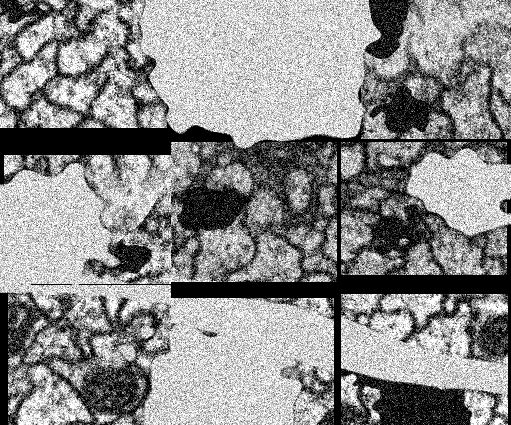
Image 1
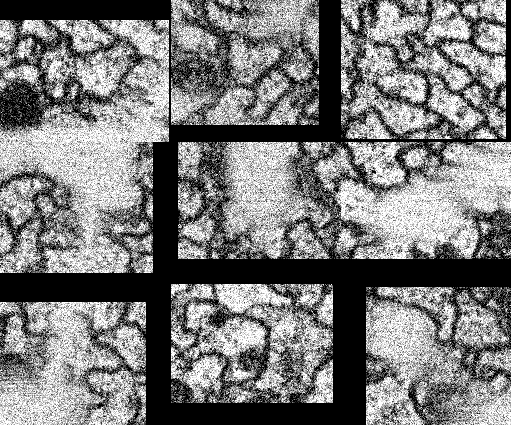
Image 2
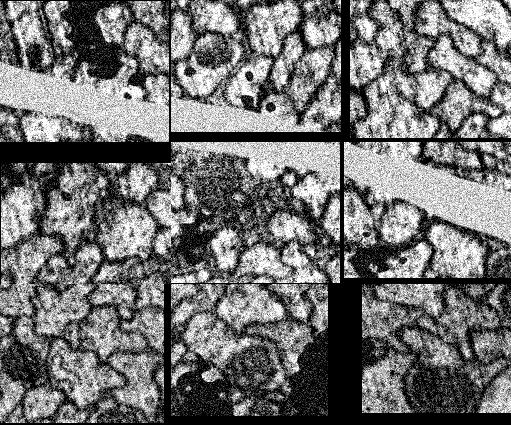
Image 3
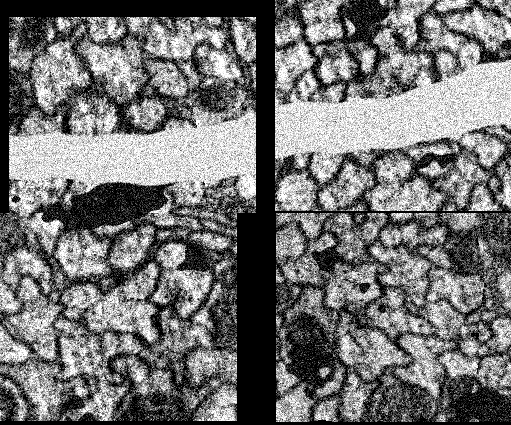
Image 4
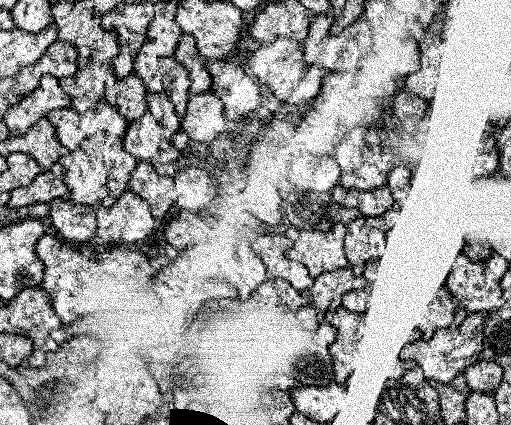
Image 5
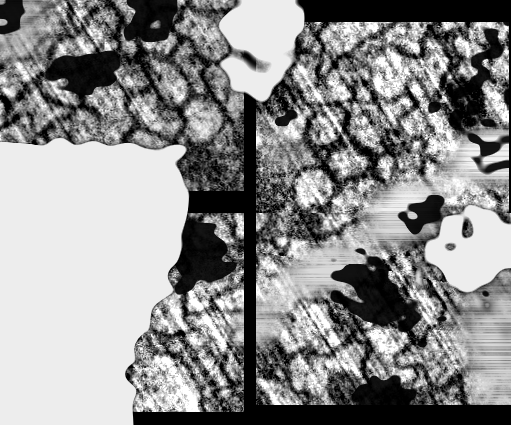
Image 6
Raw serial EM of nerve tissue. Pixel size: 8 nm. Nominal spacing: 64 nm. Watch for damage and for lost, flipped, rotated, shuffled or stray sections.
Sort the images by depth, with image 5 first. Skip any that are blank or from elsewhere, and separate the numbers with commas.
5, 3, 4, 6, 1, 2

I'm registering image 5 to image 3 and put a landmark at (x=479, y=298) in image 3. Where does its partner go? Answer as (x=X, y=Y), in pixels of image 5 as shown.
(x=9, y=300)

